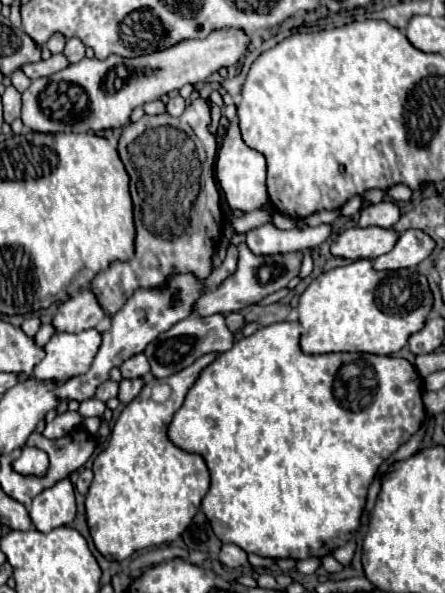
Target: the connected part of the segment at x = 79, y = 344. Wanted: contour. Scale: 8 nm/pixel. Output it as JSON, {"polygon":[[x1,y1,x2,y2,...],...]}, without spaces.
{"polygon":[[86,329,82,333,54,333,46,343,46,357,36,365,36,381,46,383,66,383,72,377,84,375,94,355,98,353,102,335,96,329]]}

